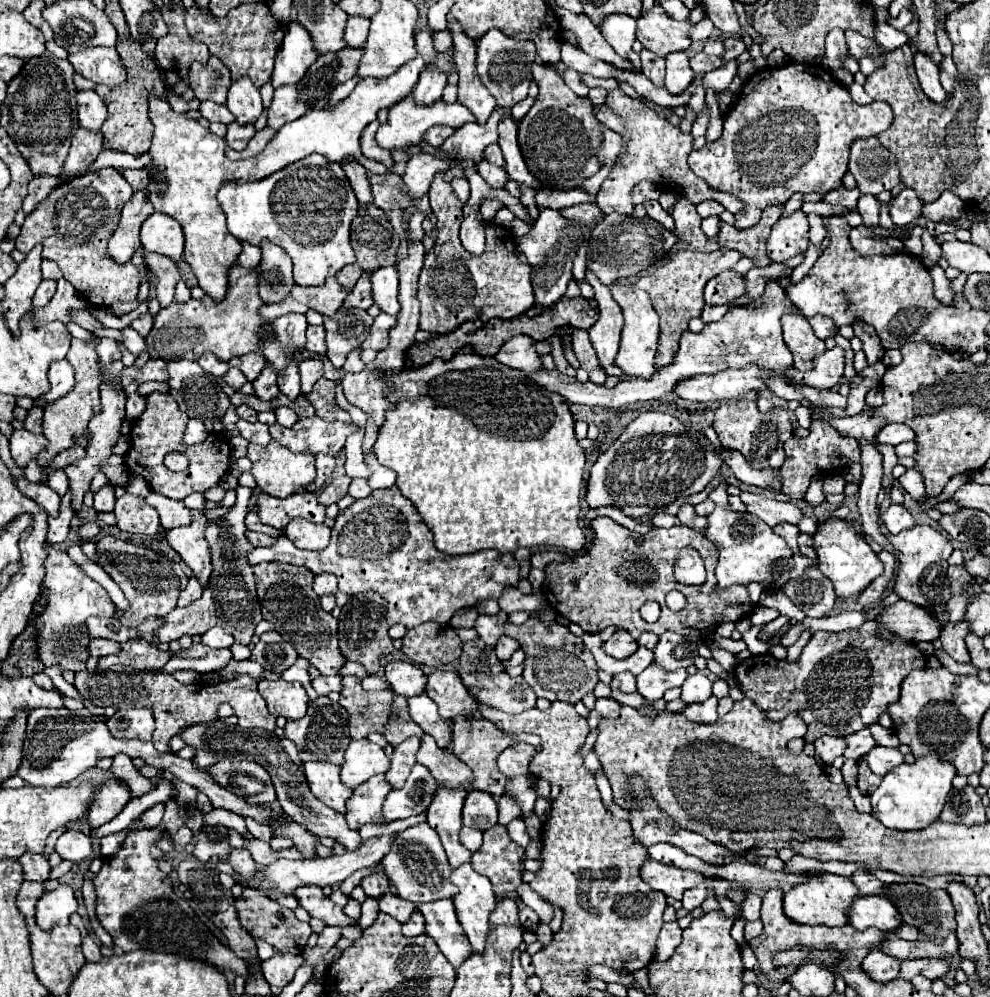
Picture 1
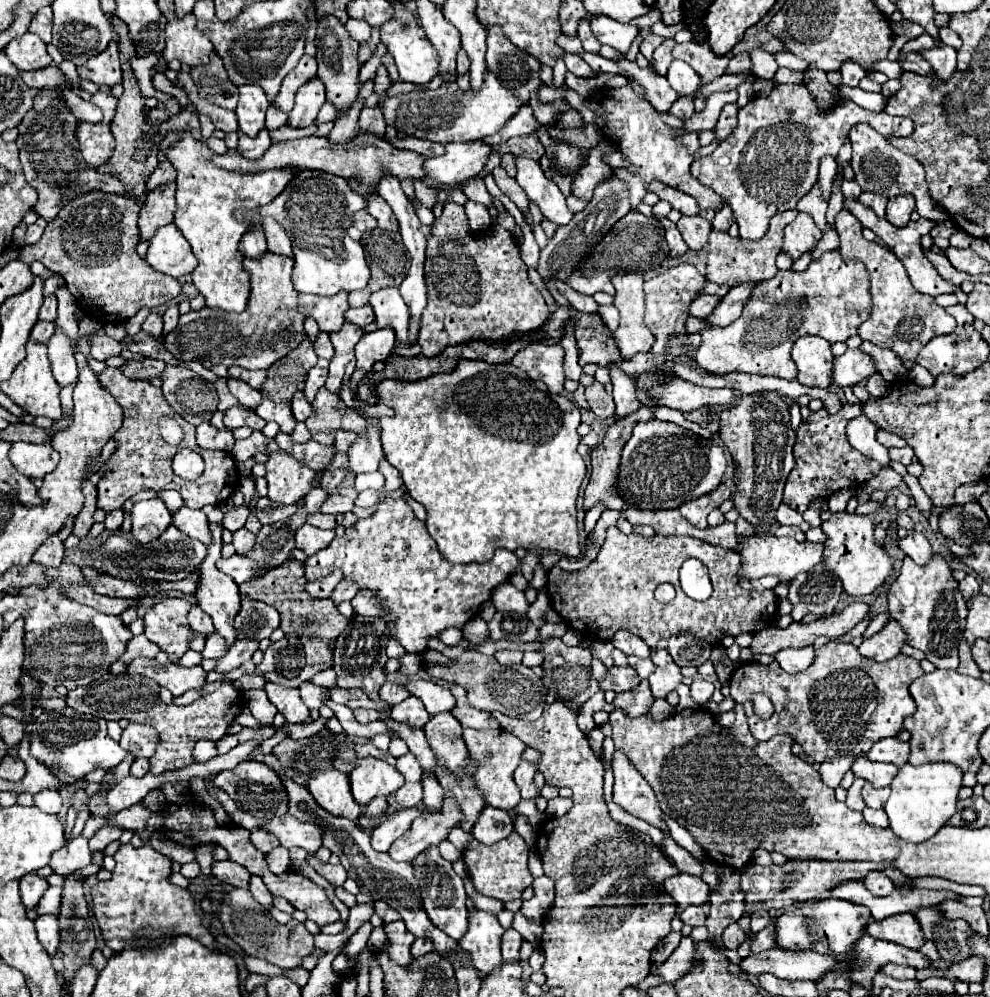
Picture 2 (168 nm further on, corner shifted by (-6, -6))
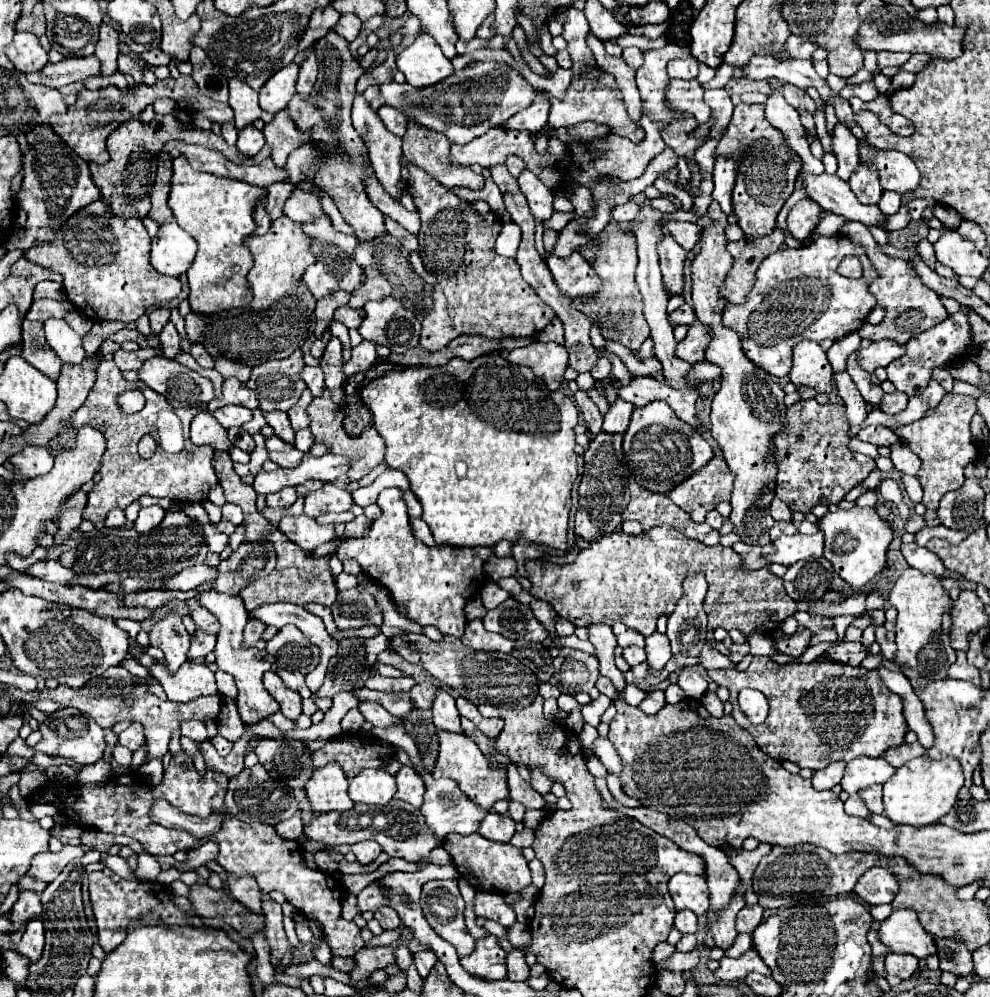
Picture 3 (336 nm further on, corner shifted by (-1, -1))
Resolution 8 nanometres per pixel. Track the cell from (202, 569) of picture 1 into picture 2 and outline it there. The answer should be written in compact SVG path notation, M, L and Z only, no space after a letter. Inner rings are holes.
M211 524L209 526L209 530L211 530L211 536L213 536L213 542L207 546L207 556L205 556L205 560L201 562L201 566L195 570L195 574L197 574L197 592L195 592L195 596L197 596L197 602L199 602L199 606L213 618L213 626L215 626L215 630L217 630L217 634L221 634L225 640L227 640L227 644L231 642L235 642L235 632L233 632L233 618L235 618L235 614L239 612L239 602L241 602L241 596L239 596L239 588L237 588L237 584L233 582L233 578L229 578L227 574L223 574L221 570L217 570L217 566L215 566L215 562L221 558L221 526L219 524Z

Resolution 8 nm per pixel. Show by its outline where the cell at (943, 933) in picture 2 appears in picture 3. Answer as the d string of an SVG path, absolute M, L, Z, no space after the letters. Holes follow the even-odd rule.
M936 939L940 969L950 971L956 977L974 975L972 969L972 953L958 939Z

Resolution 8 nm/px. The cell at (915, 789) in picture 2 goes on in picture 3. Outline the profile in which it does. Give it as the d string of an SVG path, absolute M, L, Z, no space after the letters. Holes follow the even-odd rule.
M918 757L908 761L904 767L896 769L896 773L884 783L884 807L886 817L890 817L898 825L926 827L944 817L956 803L958 791L964 785L964 773L958 761L952 757L932 761L930 757Z

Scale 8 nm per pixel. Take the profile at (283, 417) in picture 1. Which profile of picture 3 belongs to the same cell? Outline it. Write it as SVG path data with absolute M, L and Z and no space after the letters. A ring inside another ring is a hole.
M302 429L302 431L298 431L296 433L296 449L300 449L302 453L308 453L310 451L310 447L314 445L314 437L312 437L312 433L310 433L310 429Z

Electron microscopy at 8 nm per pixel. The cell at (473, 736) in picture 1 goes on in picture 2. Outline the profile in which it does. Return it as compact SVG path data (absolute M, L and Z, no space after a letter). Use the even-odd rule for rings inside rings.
M465 728L463 730L463 740L467 744L469 756L475 764L475 782L477 782L477 790L481 790L483 798L487 804L497 806L501 810L511 810L517 806L517 802L521 800L517 784L513 782L513 772L517 768L517 764L521 762L521 754L525 752L525 742L517 740L517 736L497 728L497 730L473 730L473 728Z

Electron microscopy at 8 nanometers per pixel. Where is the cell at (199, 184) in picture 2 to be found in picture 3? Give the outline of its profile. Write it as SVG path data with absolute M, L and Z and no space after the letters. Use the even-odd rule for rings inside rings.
M184 157L174 159L174 177L168 205L182 229L198 243L194 265L188 269L190 307L194 313L212 315L234 307L248 307L252 289L246 281L254 259L244 239L254 233L254 207L262 197L262 187L236 179L224 179L194 171Z

